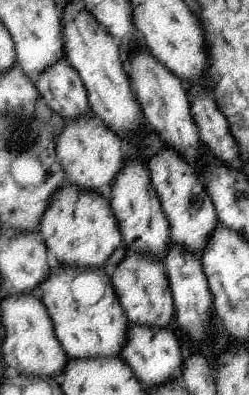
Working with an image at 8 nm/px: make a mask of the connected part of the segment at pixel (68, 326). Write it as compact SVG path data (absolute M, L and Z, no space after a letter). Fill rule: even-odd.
M51 265L47 281L43 281L43 285L37 289L37 297L47 307L47 313L55 325L55 337L59 339L63 351L67 353L67 359L117 357L127 343L127 329L125 327L129 325L129 319L127 319L127 313L123 311L123 305L115 293L115 287L107 279L105 269L91 269L91 271L95 271L105 281L105 295L91 307L79 305L71 297L69 285L81 273L81 269L77 269L77 267L67 269L67 267Z

